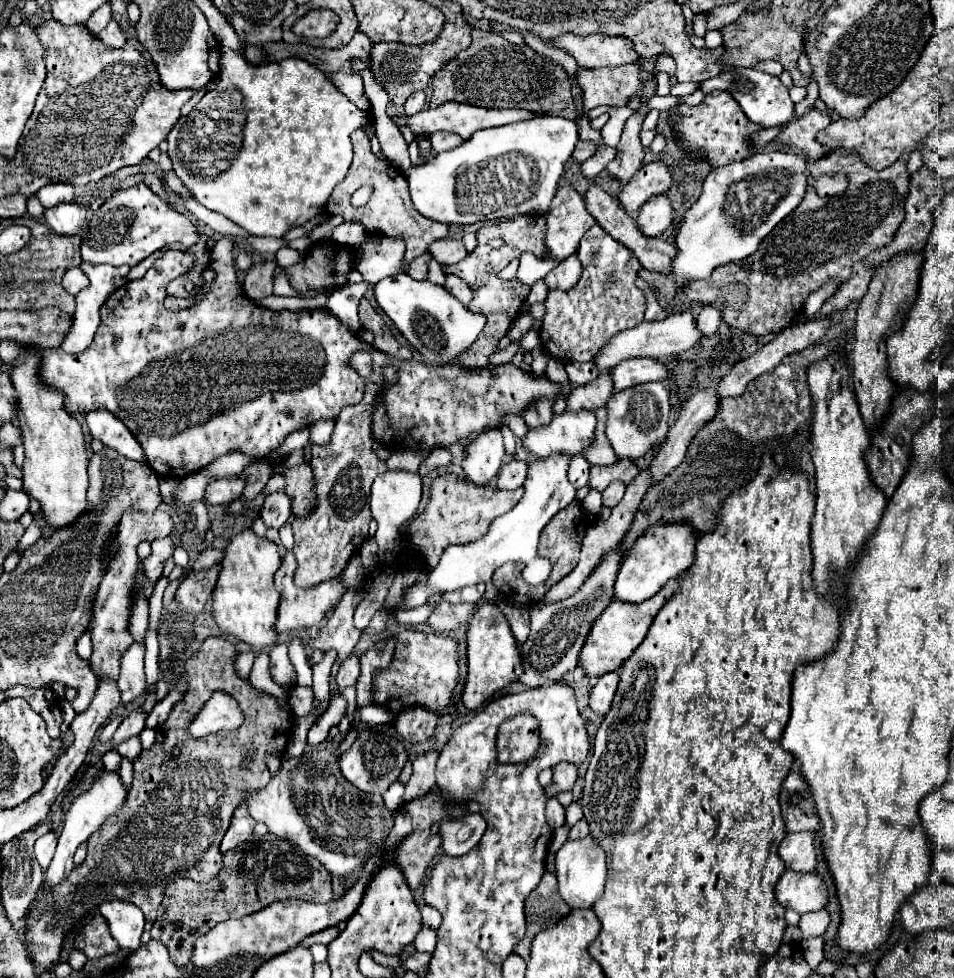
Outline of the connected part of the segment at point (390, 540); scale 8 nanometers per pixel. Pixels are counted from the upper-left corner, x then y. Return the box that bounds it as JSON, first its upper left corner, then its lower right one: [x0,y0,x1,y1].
[369,470,421,566]

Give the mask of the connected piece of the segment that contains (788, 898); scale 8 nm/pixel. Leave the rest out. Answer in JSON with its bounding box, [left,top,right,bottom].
[775,870,827,914]

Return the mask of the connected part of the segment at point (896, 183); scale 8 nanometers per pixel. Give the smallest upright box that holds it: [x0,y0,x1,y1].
[683,148,909,336]

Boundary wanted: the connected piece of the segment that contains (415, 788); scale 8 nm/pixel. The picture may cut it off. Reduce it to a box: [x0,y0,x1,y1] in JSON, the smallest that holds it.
[403,750,439,804]

